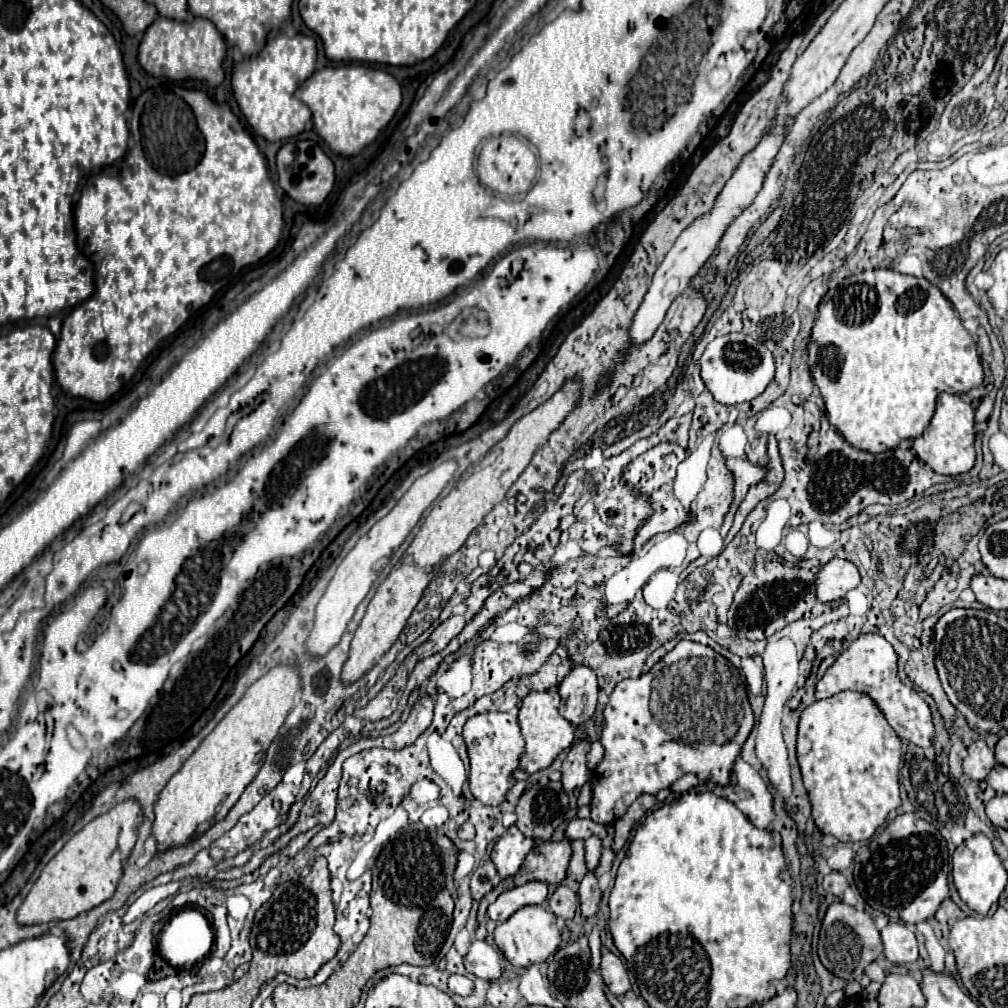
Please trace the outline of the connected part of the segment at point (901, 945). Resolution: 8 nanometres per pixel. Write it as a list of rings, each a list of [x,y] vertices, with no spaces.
[[[891,920],[881,930],[881,940],[885,946],[885,958],[897,965],[915,962],[919,957],[916,938],[916,924],[907,924],[903,920]]]

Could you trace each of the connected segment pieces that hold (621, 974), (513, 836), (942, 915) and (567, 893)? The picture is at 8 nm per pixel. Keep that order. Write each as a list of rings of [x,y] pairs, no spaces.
[[[611,952],[603,954],[603,960],[601,960],[601,978],[605,980],[605,984],[609,986],[609,990],[615,996],[621,996],[621,994],[625,994],[631,988],[625,964],[619,956],[611,954]]]
[[[511,826],[507,830],[507,836],[497,840],[493,854],[491,854],[491,860],[493,860],[499,876],[501,878],[513,876],[521,868],[521,864],[531,848],[533,848],[533,840],[523,836],[517,826]]]
[[[945,898],[945,900],[941,902],[937,914],[935,914],[935,918],[937,918],[939,922],[949,922],[949,920],[955,920],[955,918],[959,918],[959,916],[961,916],[961,910],[959,910],[959,906],[957,906],[951,898]]]
[[[561,884],[553,896],[549,898],[549,910],[555,914],[555,916],[561,916],[565,920],[573,918],[575,916],[575,910],[577,910],[577,894],[567,888],[565,884]]]

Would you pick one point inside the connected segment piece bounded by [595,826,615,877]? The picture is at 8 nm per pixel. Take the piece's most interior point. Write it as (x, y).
(606, 858)

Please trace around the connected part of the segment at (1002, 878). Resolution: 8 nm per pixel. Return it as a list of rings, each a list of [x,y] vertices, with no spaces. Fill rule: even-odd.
[[[975,834],[973,838],[959,844],[953,852],[953,884],[961,896],[961,900],[975,910],[977,914],[985,916],[993,904],[997,904],[1001,892],[1007,884],[1007,870],[1001,864],[1001,858],[995,854],[991,840],[985,834]]]

